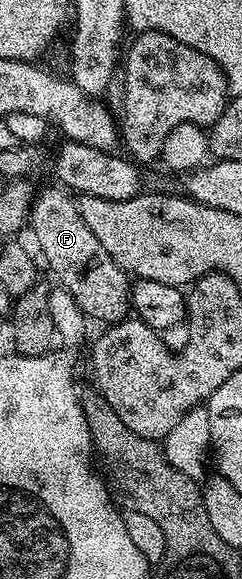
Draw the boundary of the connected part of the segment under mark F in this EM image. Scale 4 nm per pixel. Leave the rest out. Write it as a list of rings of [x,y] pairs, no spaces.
[[[52,184],[38,191],[35,202],[31,205],[31,216],[29,219],[29,230],[35,233],[35,242],[39,245],[41,253],[47,257],[49,265],[55,269],[55,274],[59,277],[58,285],[72,294],[73,300],[88,319],[103,322],[102,324],[114,324],[124,321],[131,310],[131,288],[129,275],[115,263],[113,256],[101,248],[101,240],[89,232],[89,224],[81,220],[79,203],[64,187]]]

